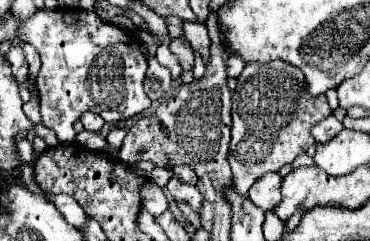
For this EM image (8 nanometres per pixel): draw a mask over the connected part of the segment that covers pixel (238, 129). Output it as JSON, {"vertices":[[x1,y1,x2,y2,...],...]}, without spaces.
{"vertices":[[283,60,247,62,233,90,233,132,229,148,229,164,239,194,247,194,263,174,277,172,307,152,315,144,311,128,331,112,327,96,311,96,307,92,305,74,297,66]]}

